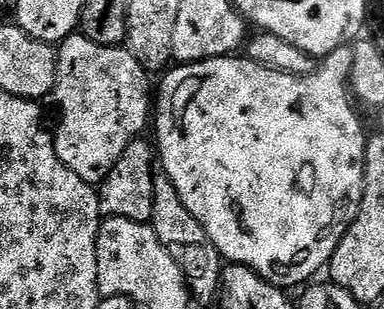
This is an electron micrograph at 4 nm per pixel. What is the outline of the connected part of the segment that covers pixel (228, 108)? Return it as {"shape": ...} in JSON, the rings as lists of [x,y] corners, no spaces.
{"shape":[[[245,55],[193,61],[191,65],[179,64],[174,68],[165,74],[167,77],[162,81],[162,114],[159,117],[157,114],[152,121],[153,128],[158,128],[156,153],[160,158],[161,170],[168,175],[168,179],[172,179],[176,191],[180,191],[180,199],[184,199],[184,207],[188,207],[188,211],[196,215],[200,227],[208,231],[208,239],[216,243],[220,255],[227,262],[247,265],[253,273],[260,274],[265,281],[277,285],[283,291],[290,291],[293,285],[305,286],[311,279],[317,278],[314,276],[321,269],[323,272],[329,266],[330,256],[336,251],[340,239],[344,239],[348,227],[358,217],[362,202],[366,182],[368,133],[367,130],[362,130],[362,121],[358,118],[357,111],[352,106],[346,105],[347,82],[330,81],[329,75],[321,71],[315,72],[312,79],[300,79],[296,75],[260,67]]]}

